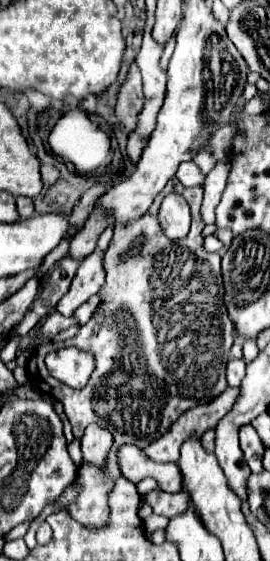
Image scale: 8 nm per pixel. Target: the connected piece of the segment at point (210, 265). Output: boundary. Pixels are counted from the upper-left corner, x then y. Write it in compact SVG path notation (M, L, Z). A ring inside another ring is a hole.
M171 179L167 183L167 187L157 195L151 209L141 219L137 219L137 223L121 223L121 227L115 227L115 235L105 253L107 279L99 291L101 303L99 303L97 311L83 327L79 327L79 333L71 341L37 347L29 361L29 367L27 367L29 379L41 391L55 395L63 403L65 415L73 427L75 437L81 437L89 423L99 423L99 421L101 421L101 427L109 429L113 435L113 447L107 455L105 467L101 469L92 464L85 464L78 470L76 481L81 487L81 493L79 493L77 501L69 507L69 513L73 515L73 519L91 531L103 529L109 523L107 499L119 477L119 469L115 467L117 466L117 447L121 447L125 443L137 445L141 449L147 447L147 443L157 439L157 435L163 435L181 413L185 413L187 409L191 409L195 405L209 403L211 399L215 399L219 393L223 393L227 389L225 365L229 361L229 349L233 345L235 331L233 331L233 321L229 319L229 313L225 311L225 301L223 301L225 293L223 293L223 279L221 279L221 255L207 253L203 249L201 231L205 229L205 223L199 213L201 199L203 199L203 187L187 189L177 179ZM169 193L183 195L187 199L187 203L191 205L191 231L189 231L187 239L181 239L181 241L167 239L163 235L159 219L157 219L161 199ZM137 237L145 237L139 255L127 257L123 261L121 255L125 255L129 251L131 243ZM69 345L93 351L95 359L97 359L97 367L95 367L89 383L83 389L57 387L57 379L53 379L49 375L49 371L45 369L45 363L43 363L43 357L49 351L59 349L59 347L69 347ZM125 351L127 351L127 363L119 359L119 353L125 353Z

